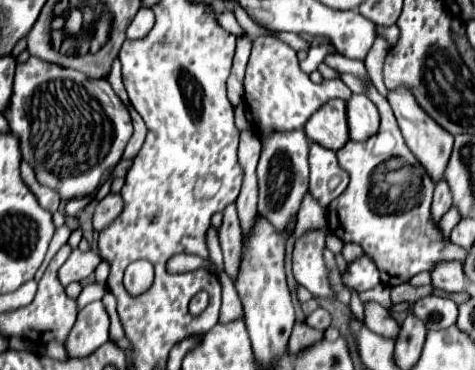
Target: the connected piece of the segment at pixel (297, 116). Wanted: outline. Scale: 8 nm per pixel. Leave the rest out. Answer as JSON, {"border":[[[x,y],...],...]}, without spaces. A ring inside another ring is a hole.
{"border":[[[259,36],[253,42],[245,76],[245,104],[253,114],[259,134],[271,130],[299,130],[305,126],[311,114],[331,98],[349,100],[351,90],[339,78],[325,78],[321,84],[311,82],[311,78],[301,72],[295,50],[277,40],[275,36]]]}

